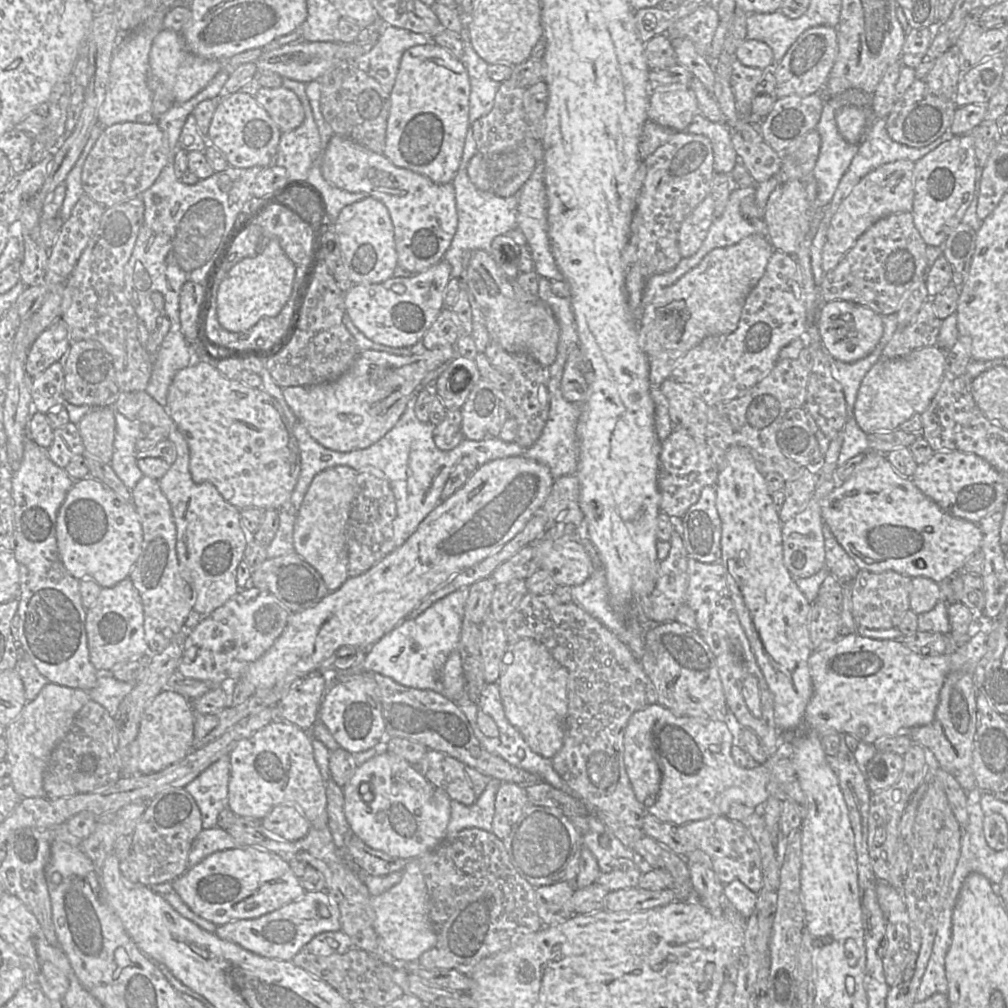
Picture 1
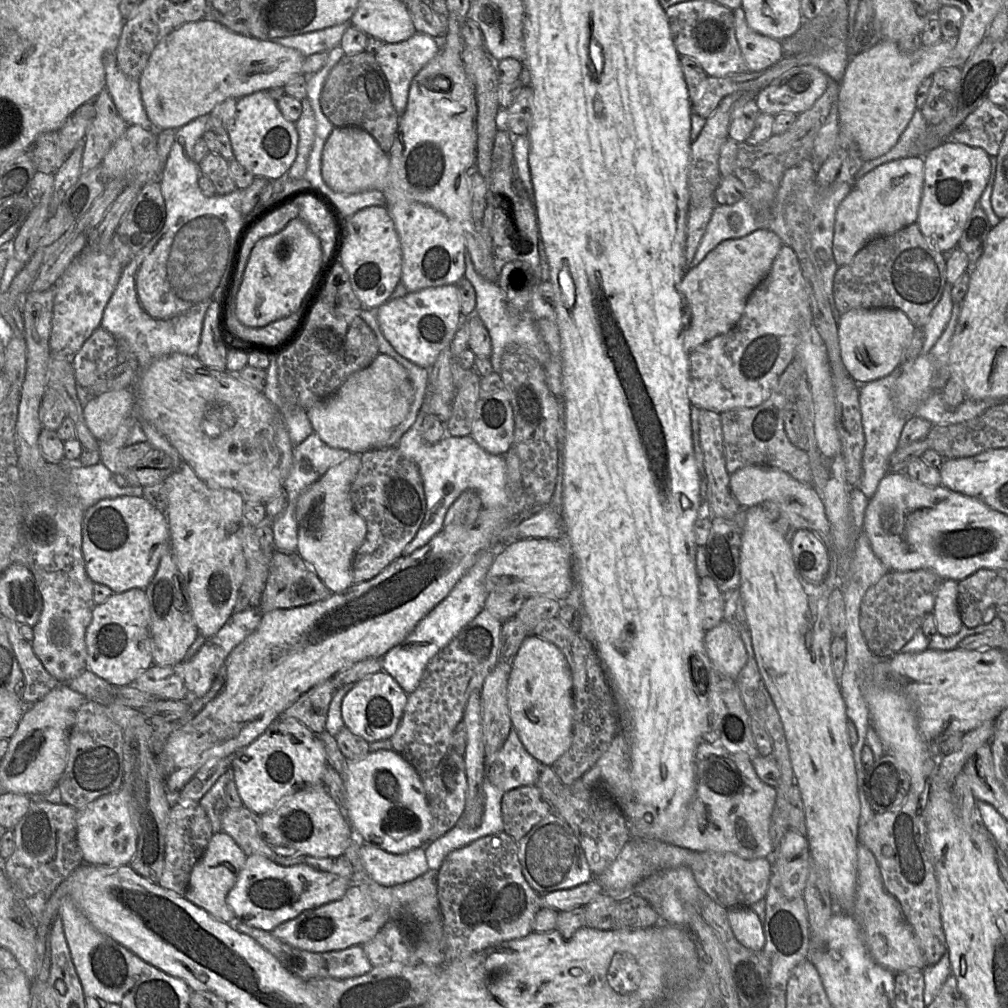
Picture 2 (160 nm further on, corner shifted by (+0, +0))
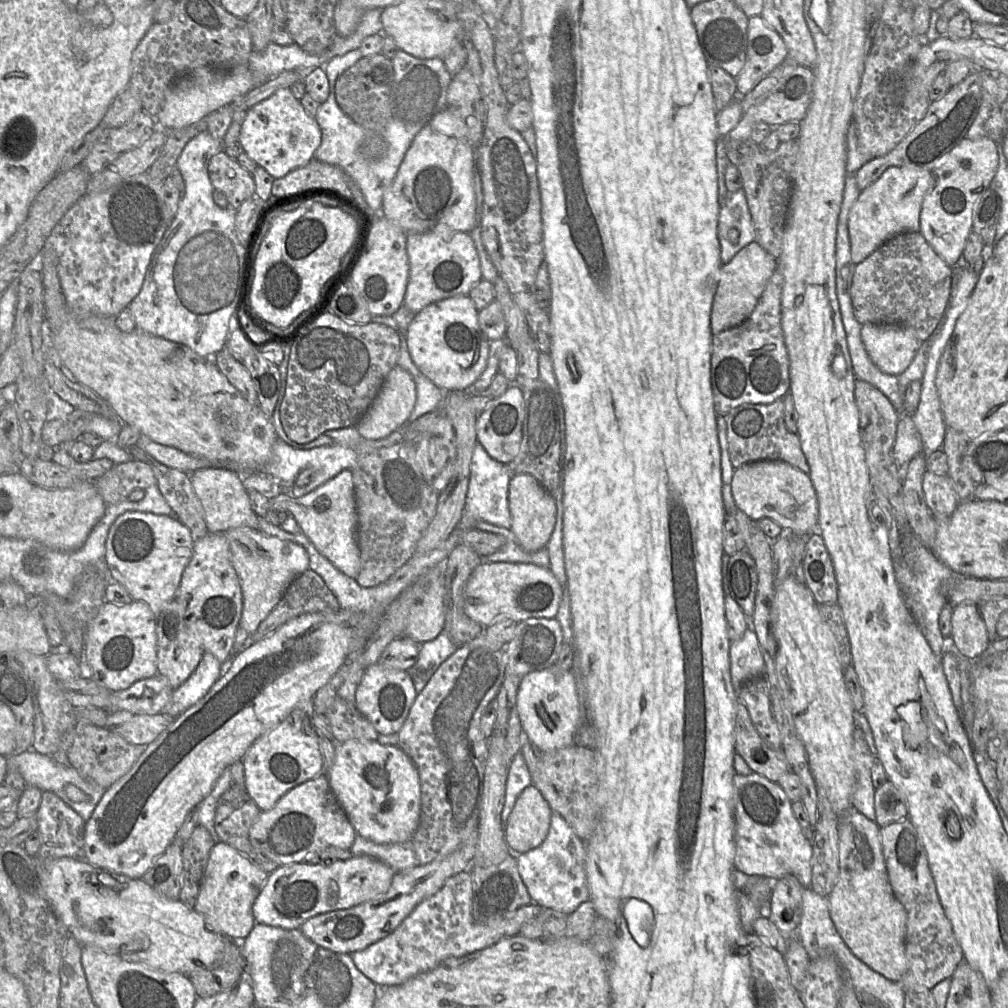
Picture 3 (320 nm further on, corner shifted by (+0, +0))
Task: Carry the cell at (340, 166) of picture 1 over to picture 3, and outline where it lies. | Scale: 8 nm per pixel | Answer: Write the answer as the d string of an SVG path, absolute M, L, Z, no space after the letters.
M437 225L425 233L407 234L409 279L404 305L414 314L427 305L459 295L468 295L482 278L480 259L475 244L467 232Z

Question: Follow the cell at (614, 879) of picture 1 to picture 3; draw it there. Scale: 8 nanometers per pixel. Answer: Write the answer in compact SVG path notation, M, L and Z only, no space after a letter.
M470 871L453 875L437 893L418 904L390 935L352 953L356 967L378 987L399 985L448 958L465 956L519 934L522 927L537 918L543 909L532 902L501 917L478 922L473 915L473 899Z

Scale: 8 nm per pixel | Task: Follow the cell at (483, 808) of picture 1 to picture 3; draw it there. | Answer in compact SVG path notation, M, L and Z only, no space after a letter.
M518 752L512 759L506 780L505 802L502 810L502 824L505 826L519 795L523 790L533 785L532 776L527 767L522 752Z

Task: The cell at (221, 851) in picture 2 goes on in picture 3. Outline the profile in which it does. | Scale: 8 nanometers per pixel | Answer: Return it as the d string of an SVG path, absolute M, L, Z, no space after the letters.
M218 840L211 849L194 909L204 917L214 932L234 941L242 941L249 935L256 924L252 906L268 875L268 872L252 863L233 846Z

